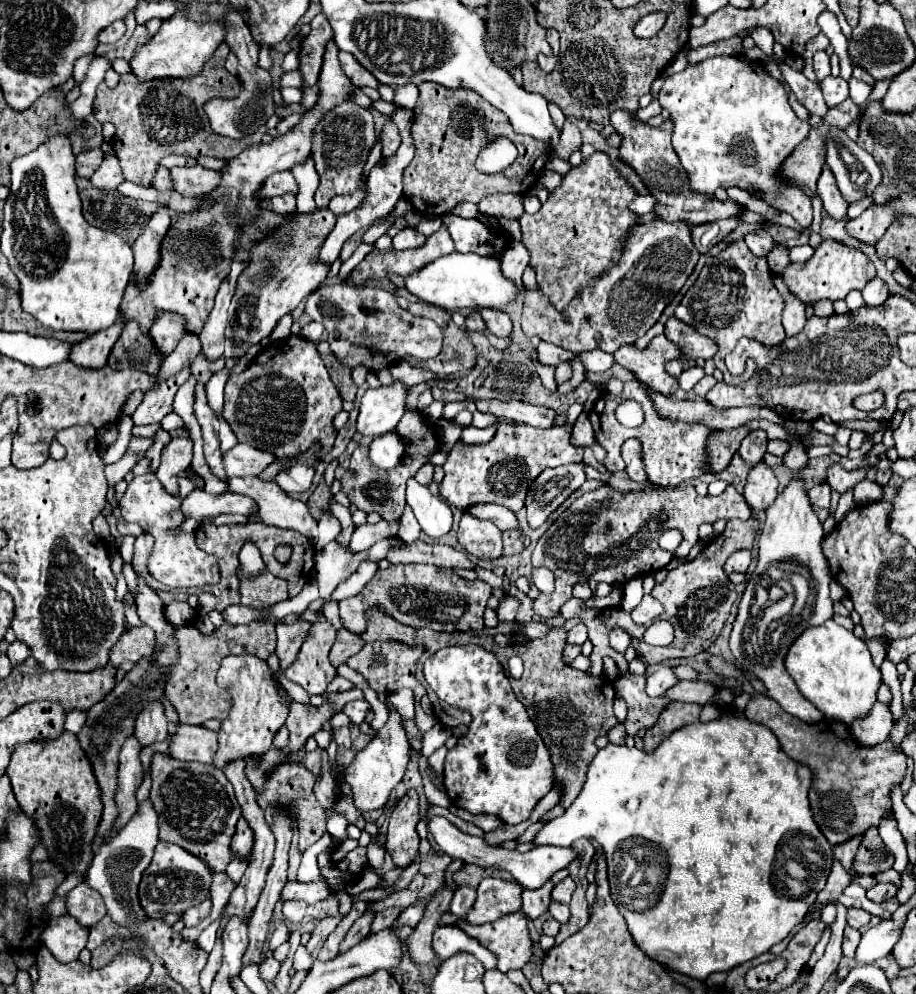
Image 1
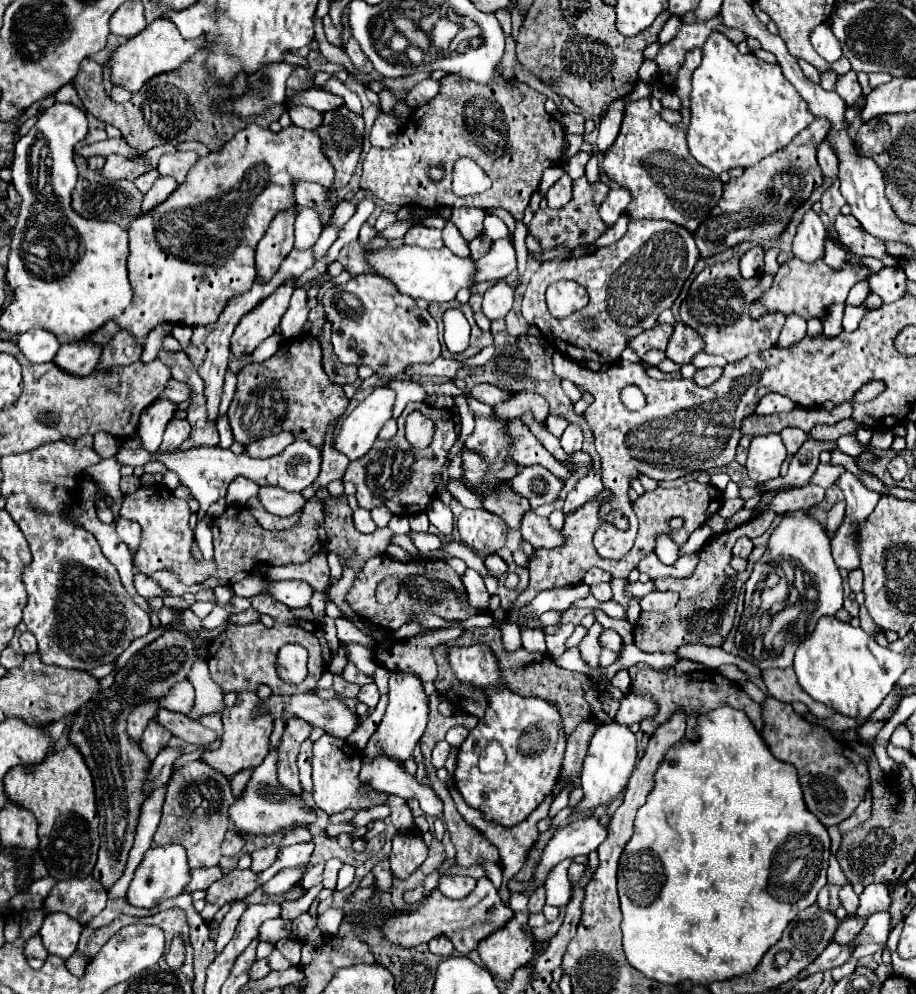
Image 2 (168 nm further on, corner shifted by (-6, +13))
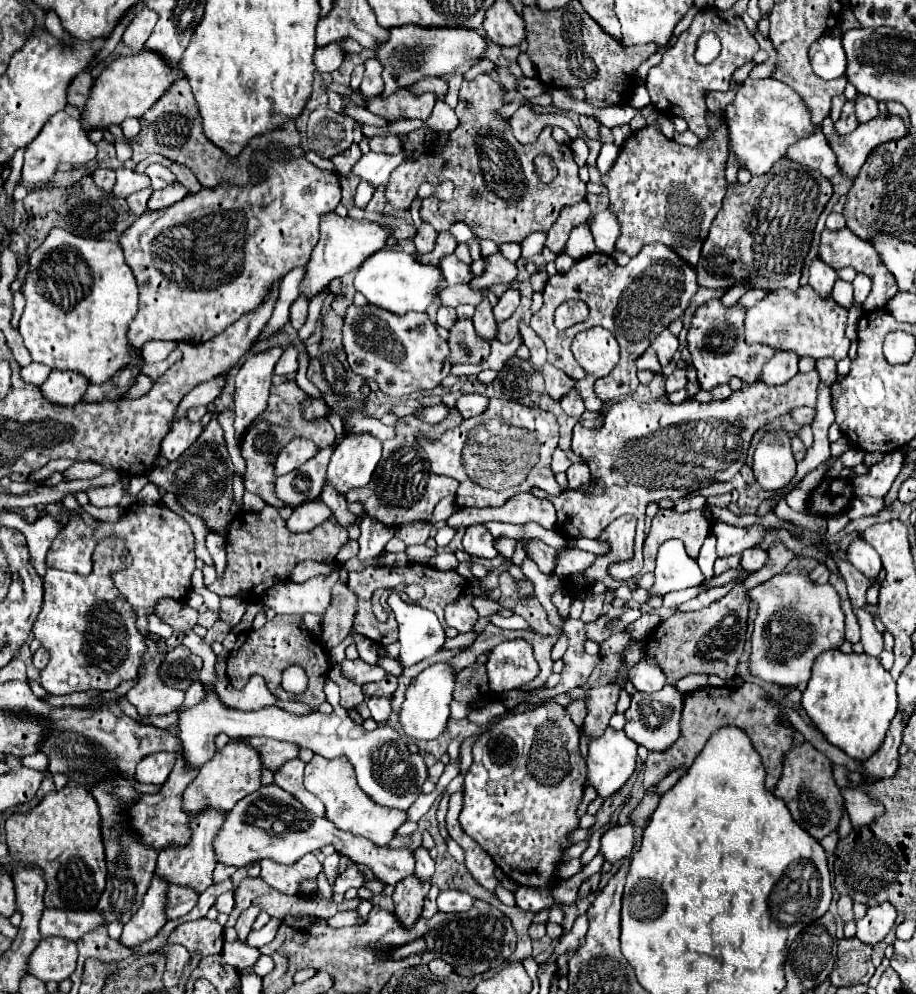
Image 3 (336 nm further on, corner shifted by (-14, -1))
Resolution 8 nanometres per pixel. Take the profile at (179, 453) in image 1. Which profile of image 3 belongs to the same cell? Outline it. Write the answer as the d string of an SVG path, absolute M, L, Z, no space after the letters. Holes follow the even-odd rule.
M180 418L172 424L170 434L164 438L162 442L162 456L172 460L178 460L178 456L182 456L192 442L200 436L200 432L204 430L202 422L190 422L188 418Z

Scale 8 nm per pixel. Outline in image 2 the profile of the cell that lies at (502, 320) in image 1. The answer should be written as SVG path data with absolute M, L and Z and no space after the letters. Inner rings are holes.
M502 280L486 290L482 310L490 320L500 320L512 310L512 302L514 302L514 290L508 282Z

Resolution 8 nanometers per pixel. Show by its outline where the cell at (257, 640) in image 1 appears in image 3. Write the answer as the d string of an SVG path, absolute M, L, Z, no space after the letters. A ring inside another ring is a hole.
M288 616L288 622L266 622L260 630L246 630L238 634L236 648L228 656L226 676L236 690L242 690L254 674L260 674L266 680L266 686L272 694L276 694L282 700L292 700L292 694L288 694L280 684L280 676L288 666L300 666L308 676L308 688L298 700L302 700L312 708L318 708L322 702L326 702L322 688L330 668L328 656L326 652L322 652L322 646L318 644L318 640L311 632L306 630L306 626L302 624L302 618L298 616Z

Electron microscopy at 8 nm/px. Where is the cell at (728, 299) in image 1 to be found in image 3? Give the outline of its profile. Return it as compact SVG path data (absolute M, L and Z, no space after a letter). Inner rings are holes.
M710 300L696 310L692 318L692 326L688 330L688 350L692 354L692 362L698 372L698 384L702 390L728 384L732 376L740 378L746 386L752 386L754 382L758 382L758 374L762 366L774 356L774 350L770 350L770 346L762 346L762 344L748 346L742 340L744 312L746 310L740 306L724 308L720 300Z

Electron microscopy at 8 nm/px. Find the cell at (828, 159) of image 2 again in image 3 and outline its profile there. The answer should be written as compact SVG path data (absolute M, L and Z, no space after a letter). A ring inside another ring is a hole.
M814 130L812 134L800 138L796 144L792 144L786 150L786 158L804 166L810 166L814 170L820 170L826 178L832 178L838 174L838 166L834 162L834 152L830 146L826 146L826 138L820 130Z

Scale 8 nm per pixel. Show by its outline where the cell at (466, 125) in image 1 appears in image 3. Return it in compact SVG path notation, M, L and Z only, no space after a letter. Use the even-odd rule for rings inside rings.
M480 74L474 80L464 80L462 86L460 86L460 102L454 108L456 116L460 118L460 126L450 132L450 142L446 144L446 148L442 152L426 152L420 158L406 160L406 162L402 162L400 166L396 166L392 170L390 184L388 184L388 190L386 190L386 198L392 204L392 208L408 210L412 200L416 198L416 192L418 192L422 182L442 184L442 182L450 180L454 184L454 194L448 200L448 204L434 198L434 196L424 198L422 208L420 208L422 220L430 222L438 234L448 232L450 226L456 224L456 222L464 222L466 226L470 226L470 230L478 238L486 238L486 240L492 240L496 244L502 244L502 242L520 242L532 232L548 232L550 226L556 222L556 218L560 216L560 212L566 206L574 206L574 204L582 202L586 198L586 184L578 178L578 166L574 162L570 146L568 144L558 144L552 138L552 126L546 126L542 130L540 150L536 148L536 144L526 144L526 146L520 144L512 136L512 130L506 126L508 120L494 116L494 112L500 110L500 108L502 108L502 90L500 90L500 86L490 86L490 76L488 74ZM466 100L470 100L472 106L466 106ZM538 154L548 154L556 162L558 176L550 184L540 182L536 172L534 172L532 160Z

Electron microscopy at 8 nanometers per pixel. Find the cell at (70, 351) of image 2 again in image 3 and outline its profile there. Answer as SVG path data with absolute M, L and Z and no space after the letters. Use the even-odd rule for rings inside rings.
M54 370L50 372L48 380L40 386L40 392L42 392L42 398L50 404L74 406L80 402L86 388L88 384L86 384L86 378L82 378L82 374L70 374L68 370L66 372Z

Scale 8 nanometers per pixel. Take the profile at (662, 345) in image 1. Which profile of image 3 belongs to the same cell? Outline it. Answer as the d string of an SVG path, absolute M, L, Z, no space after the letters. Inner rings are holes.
M662 330L654 340L652 340L652 348L658 354L658 360L662 366L668 366L674 352L678 350L678 338L670 332L670 330Z

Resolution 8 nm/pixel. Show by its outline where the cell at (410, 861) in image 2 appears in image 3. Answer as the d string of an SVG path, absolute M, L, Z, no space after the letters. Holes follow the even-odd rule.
M416 876L404 878L402 882L396 884L396 890L392 894L394 916L398 918L398 922L402 922L404 928L416 924L428 890L430 890L430 882L418 882Z

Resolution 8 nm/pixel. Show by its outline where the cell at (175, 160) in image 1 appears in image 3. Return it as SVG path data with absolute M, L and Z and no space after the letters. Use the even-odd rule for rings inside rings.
M126 166L118 168L116 170L116 186L114 186L114 194L120 196L120 198L128 198L132 192L138 192L138 190L144 190L144 188L150 188L150 178L146 178L146 174L140 174L140 172L134 172Z

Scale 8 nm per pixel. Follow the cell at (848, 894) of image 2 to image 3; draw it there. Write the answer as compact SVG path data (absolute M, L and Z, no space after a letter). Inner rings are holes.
M840 896L840 898L838 898L838 916L840 916L844 922L852 920L852 900L850 900L850 898L846 898L846 896Z

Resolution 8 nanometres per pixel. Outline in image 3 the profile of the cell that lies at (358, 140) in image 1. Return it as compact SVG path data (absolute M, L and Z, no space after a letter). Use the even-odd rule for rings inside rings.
M352 144L350 146L350 150L344 150L342 154L336 154L334 158L332 158L332 162L334 162L334 166L336 166L336 172L338 174L342 174L342 176L346 176L348 172L350 172L350 168L360 160L360 148L358 148L358 144Z

